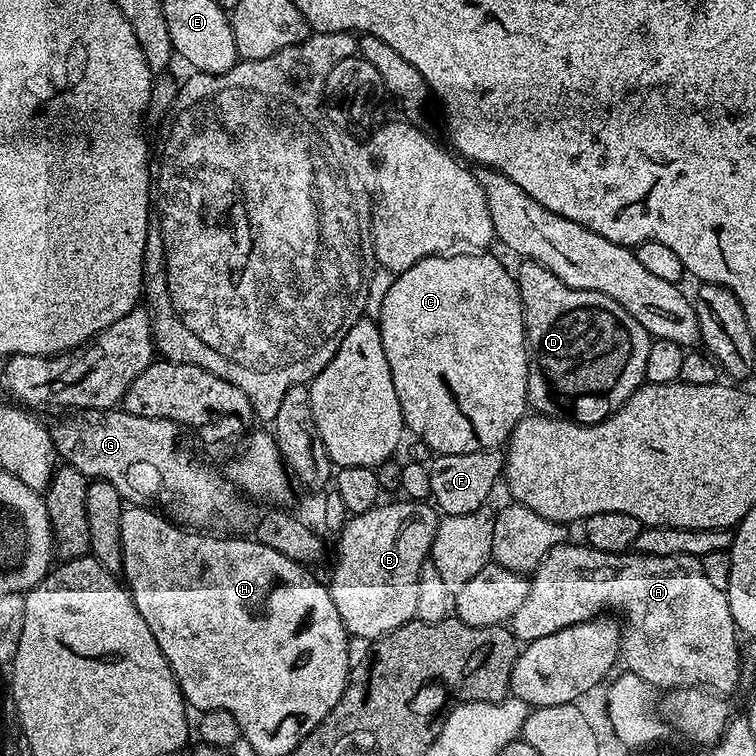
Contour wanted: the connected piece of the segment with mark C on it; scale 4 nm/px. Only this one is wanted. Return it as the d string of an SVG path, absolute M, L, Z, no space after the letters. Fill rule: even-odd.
M472 250L464 254L468 256L456 255L460 254L427 256L414 262L414 266L410 266L410 270L399 273L393 279L390 291L386 293L378 317L382 350L386 350L386 362L390 362L390 378L394 378L394 394L398 394L398 402L402 406L404 427L411 435L413 432L426 447L433 448L433 453L441 456L499 449L511 436L516 423L524 419L526 409L529 407L528 335L524 332L524 307L515 275L504 269L504 264L498 257L484 256L488 254L483 251Z

